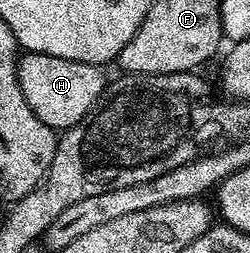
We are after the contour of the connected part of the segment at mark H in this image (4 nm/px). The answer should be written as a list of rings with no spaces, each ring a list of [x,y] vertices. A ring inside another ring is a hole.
[[[26,52],[17,62],[17,78],[23,91],[23,99],[55,131],[70,129],[75,123],[91,111],[91,107],[105,90],[107,77],[104,77],[102,66],[84,65],[71,59],[59,59],[42,53]]]

